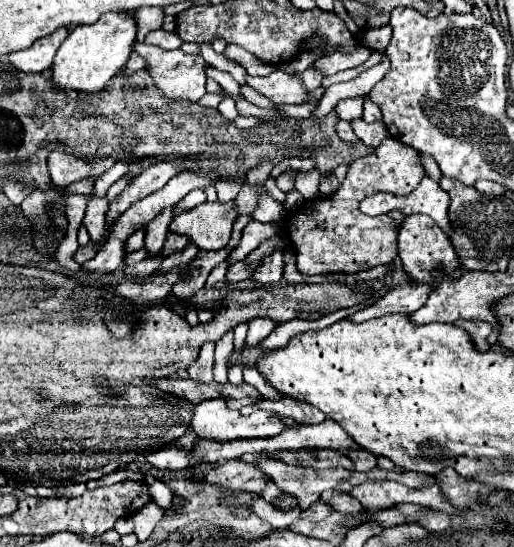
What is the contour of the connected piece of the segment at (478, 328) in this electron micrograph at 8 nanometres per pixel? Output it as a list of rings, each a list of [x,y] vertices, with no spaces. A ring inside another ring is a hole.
[[[455,321],[455,325],[469,333],[477,351],[489,351],[489,343],[487,343],[487,335],[491,333],[489,323],[483,323],[483,321]]]

